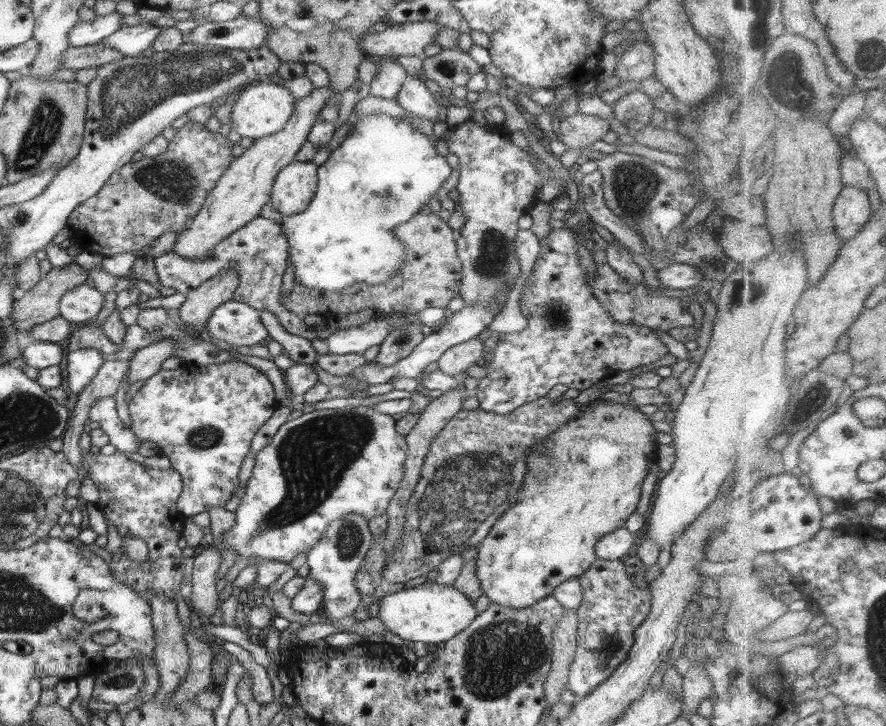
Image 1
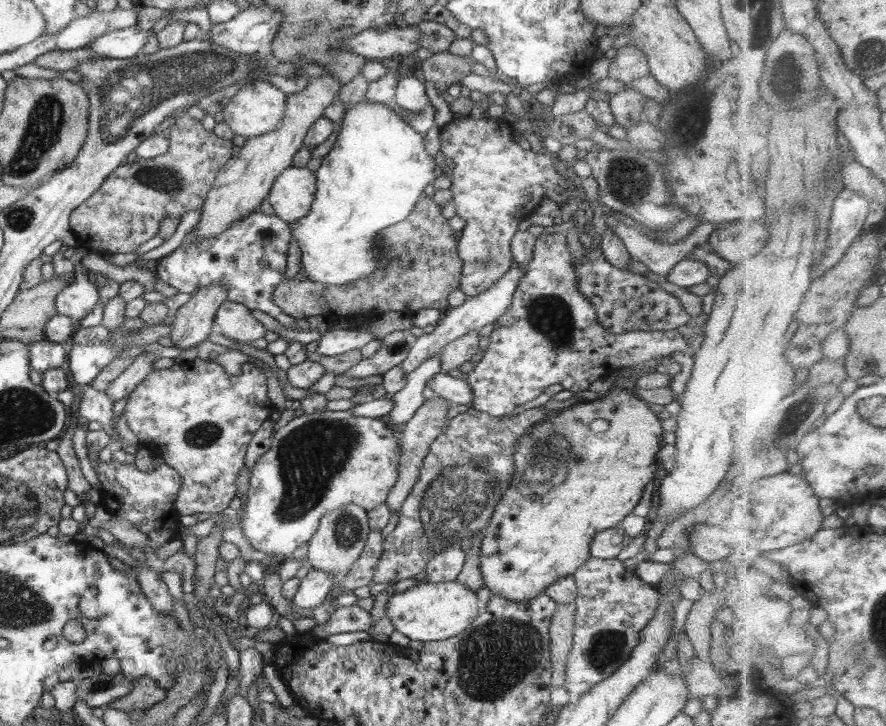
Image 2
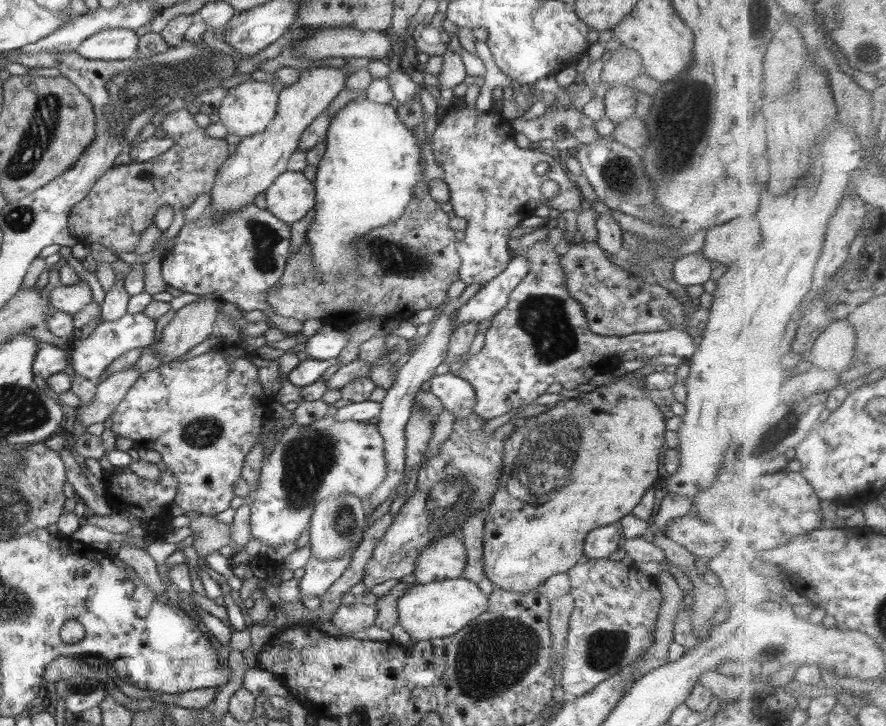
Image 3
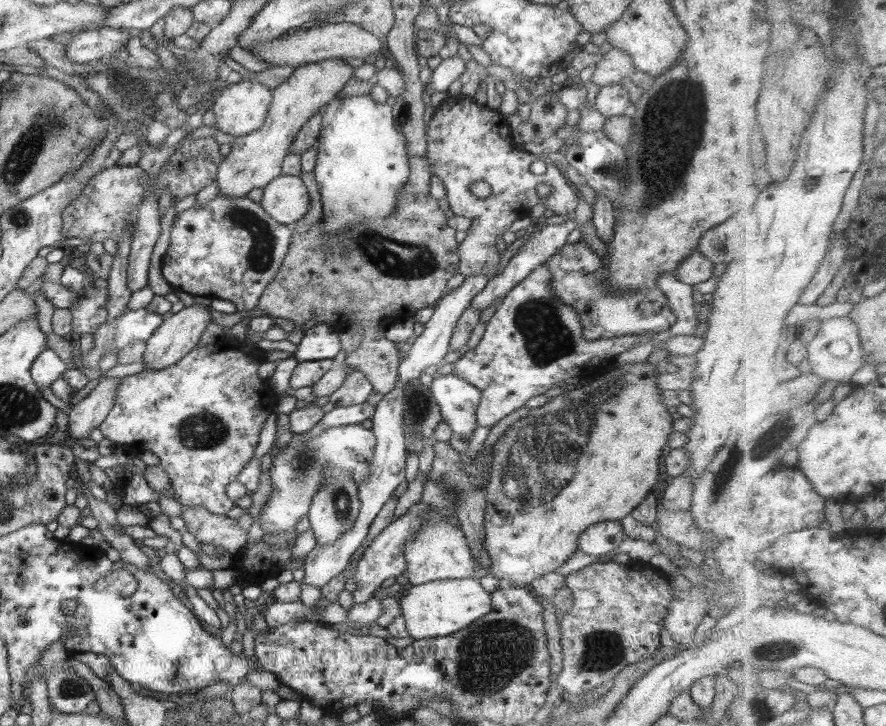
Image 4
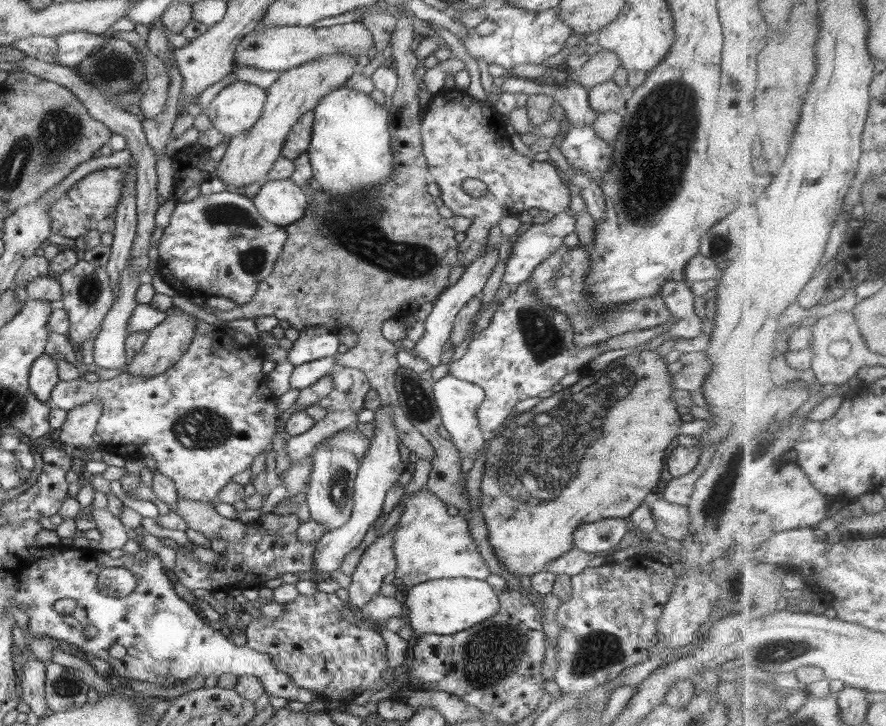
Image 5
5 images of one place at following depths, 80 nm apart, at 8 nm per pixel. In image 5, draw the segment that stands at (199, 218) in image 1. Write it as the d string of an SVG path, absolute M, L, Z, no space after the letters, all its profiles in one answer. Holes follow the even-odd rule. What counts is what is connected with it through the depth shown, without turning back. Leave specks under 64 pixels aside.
M336 53L316 61L301 64L286 70L270 88L266 89L266 102L258 122L250 129L231 137L226 154L217 164L215 176L219 177L230 192L259 182L267 181L273 163L281 158L280 151L292 127L306 114L318 106L322 98L340 87L359 70L358 58L354 55Z

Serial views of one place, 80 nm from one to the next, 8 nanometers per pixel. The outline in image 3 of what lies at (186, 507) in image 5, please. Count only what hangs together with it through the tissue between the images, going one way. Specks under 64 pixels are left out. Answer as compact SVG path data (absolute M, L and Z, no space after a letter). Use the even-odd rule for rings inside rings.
M200 515L195 518L190 518L189 527L194 536L193 548L199 553L200 557L206 558L208 553L220 551L225 546L230 546L236 554L242 551L231 539L232 524L223 524L214 517Z

